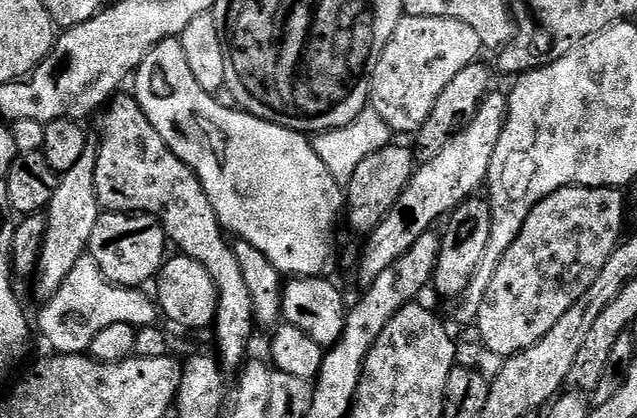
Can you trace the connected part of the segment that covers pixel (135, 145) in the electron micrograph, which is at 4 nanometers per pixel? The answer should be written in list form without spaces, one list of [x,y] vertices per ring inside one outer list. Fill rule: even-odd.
[[[118,96],[109,103],[105,111],[106,123],[102,126],[102,142],[97,143],[98,159],[96,160],[96,196],[98,205],[103,211],[116,214],[151,214],[166,229],[166,237],[171,243],[179,246],[181,253],[187,258],[204,264],[207,272],[214,277],[214,287],[218,289],[218,312],[214,316],[212,331],[218,337],[218,350],[221,361],[227,367],[241,363],[247,357],[246,345],[256,331],[256,319],[252,295],[248,292],[248,284],[244,284],[244,272],[240,272],[240,260],[236,260],[234,247],[228,241],[222,226],[218,223],[216,212],[200,184],[200,180],[168,148],[164,136],[152,128],[152,120],[144,114],[133,96]]]

